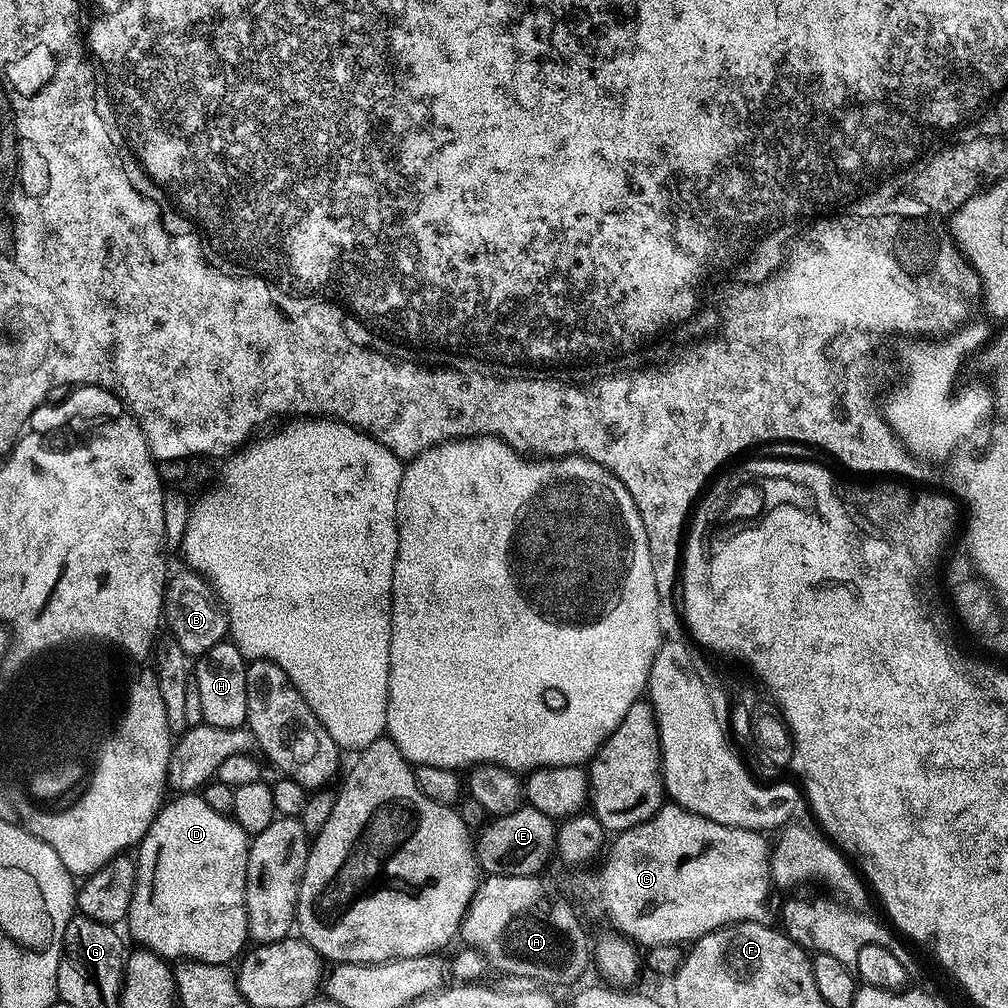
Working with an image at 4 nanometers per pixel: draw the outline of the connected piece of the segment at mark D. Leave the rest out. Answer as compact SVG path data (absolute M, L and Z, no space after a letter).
M180 794L172 799L157 812L138 845L136 889L126 925L140 943L137 945L157 952L169 961L185 959L200 960L203 964L231 965L245 951L244 943L250 940L246 904L249 833L231 815L206 806L203 795Z

